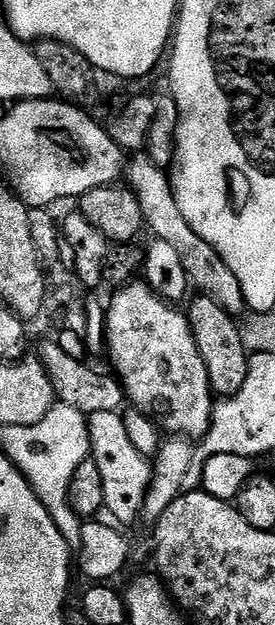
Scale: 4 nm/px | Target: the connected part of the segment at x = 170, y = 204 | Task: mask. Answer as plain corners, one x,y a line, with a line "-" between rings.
136,154
132,159
134,160
130,165
128,162
125,173
126,180
129,179
127,180
127,185
139,201
140,208
143,209
146,226
150,232
153,231
152,236
167,242
167,245
173,246
174,250
178,251
178,256
182,260
183,269
186,269
190,282
196,288
197,286
202,287
200,290
204,294
209,295
217,304
223,306
223,309
226,309
229,315
234,317
242,316
240,314
242,312
244,314
247,308
245,305
245,298
239,286
239,281
235,278
235,273
227,267
227,263
219,257
215,249
212,249
207,241
199,237
199,235
191,229
187,221
184,220
183,213
179,210
178,202
175,201
172,180
168,177
168,174
162,168
154,165
146,154

